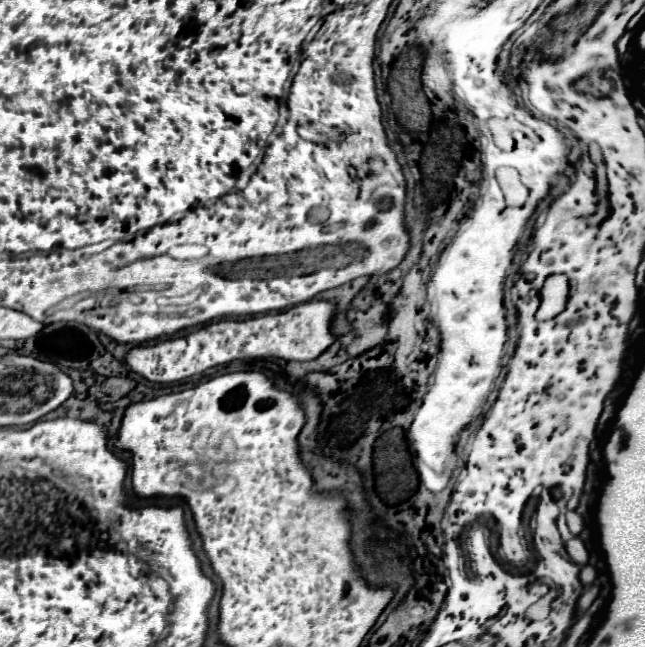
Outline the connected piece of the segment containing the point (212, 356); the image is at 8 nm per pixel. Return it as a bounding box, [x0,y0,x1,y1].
[124,300,338,382]

